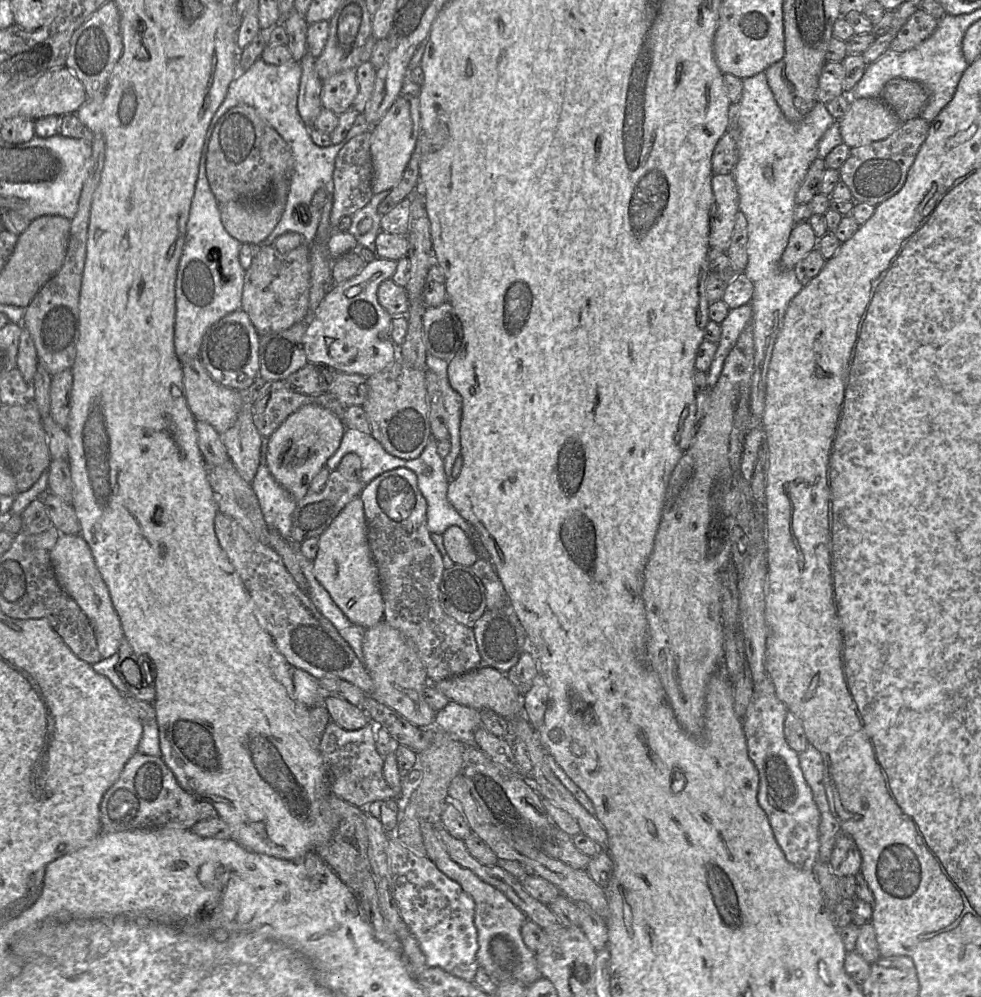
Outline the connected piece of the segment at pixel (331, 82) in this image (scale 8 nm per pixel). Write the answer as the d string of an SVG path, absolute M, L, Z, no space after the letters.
M356 69L342 71L323 80L321 92L322 107L339 116L352 107L357 93Z

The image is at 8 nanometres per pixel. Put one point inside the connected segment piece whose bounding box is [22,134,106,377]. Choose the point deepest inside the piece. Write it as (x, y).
(52, 318)

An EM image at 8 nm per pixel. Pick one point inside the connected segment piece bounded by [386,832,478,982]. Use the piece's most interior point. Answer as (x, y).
(438, 912)

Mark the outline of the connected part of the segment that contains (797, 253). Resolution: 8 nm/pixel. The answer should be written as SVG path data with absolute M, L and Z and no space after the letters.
M809 222L796 223L781 257L781 266L794 269L811 251L817 248L818 238Z

